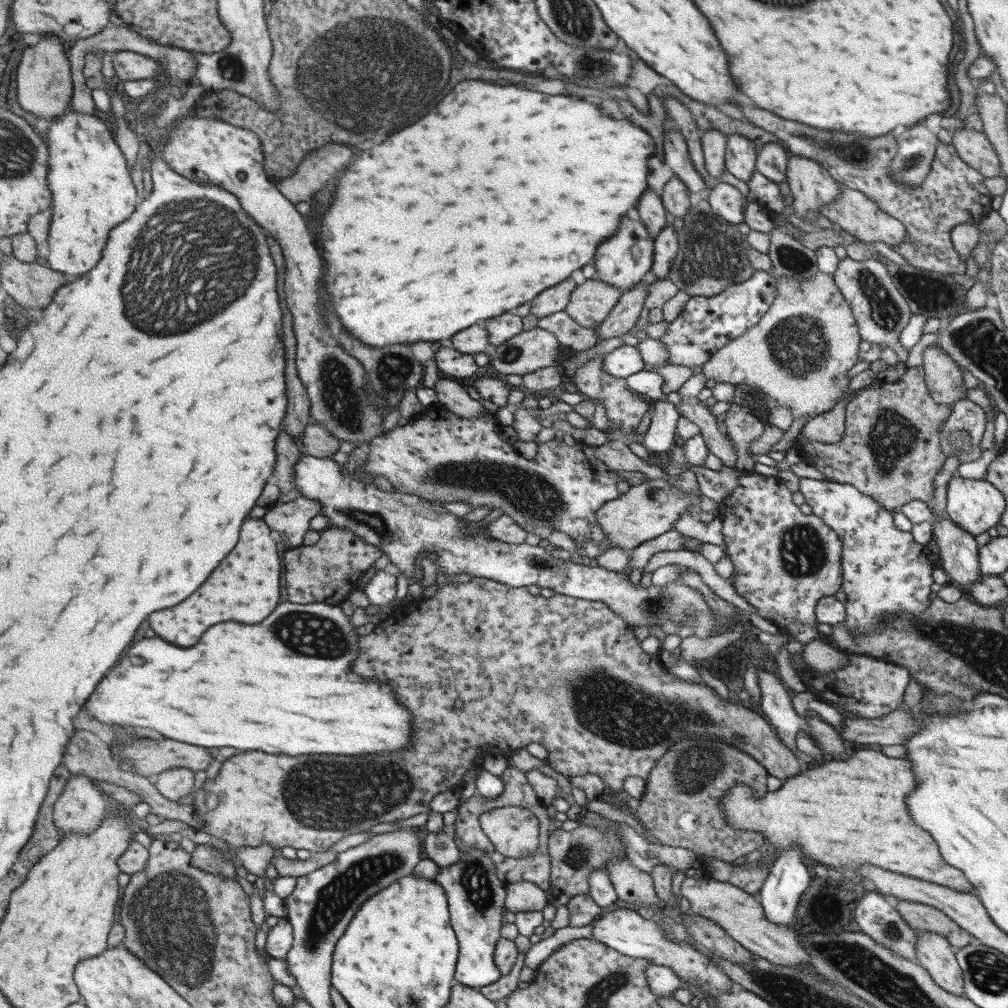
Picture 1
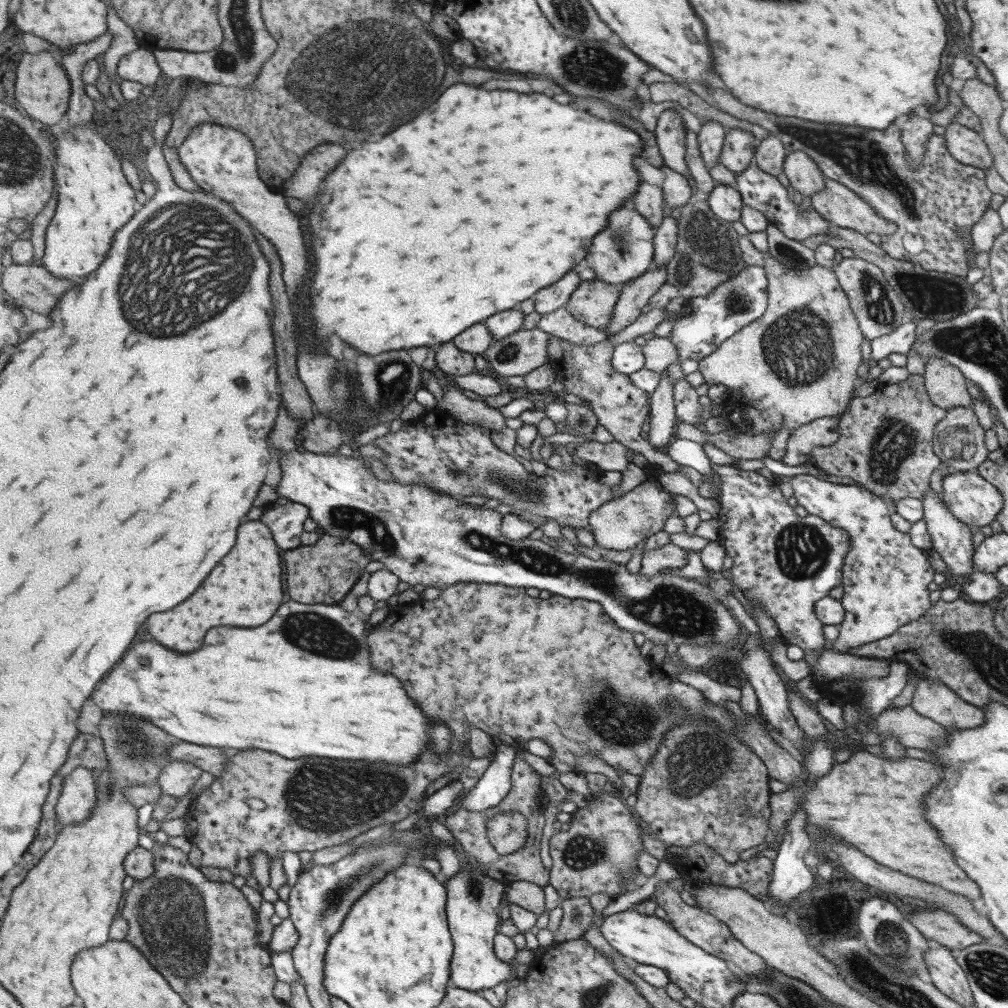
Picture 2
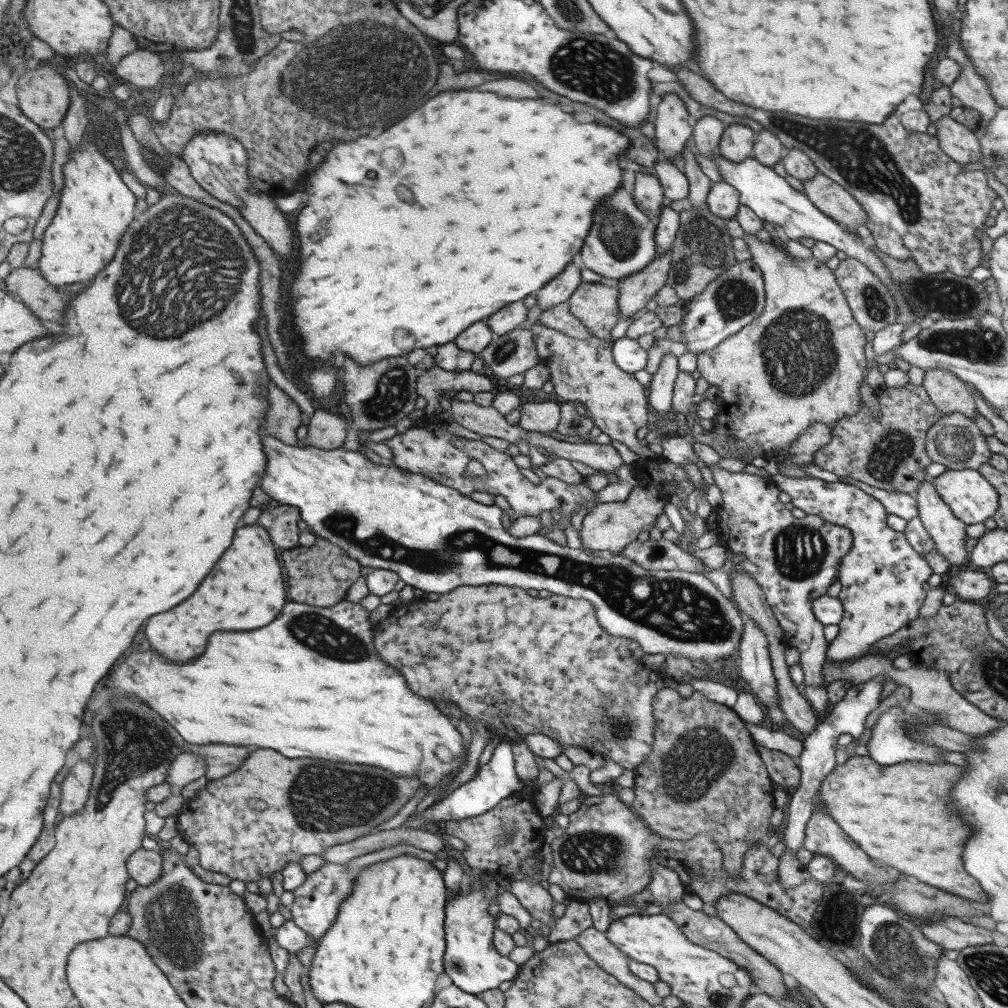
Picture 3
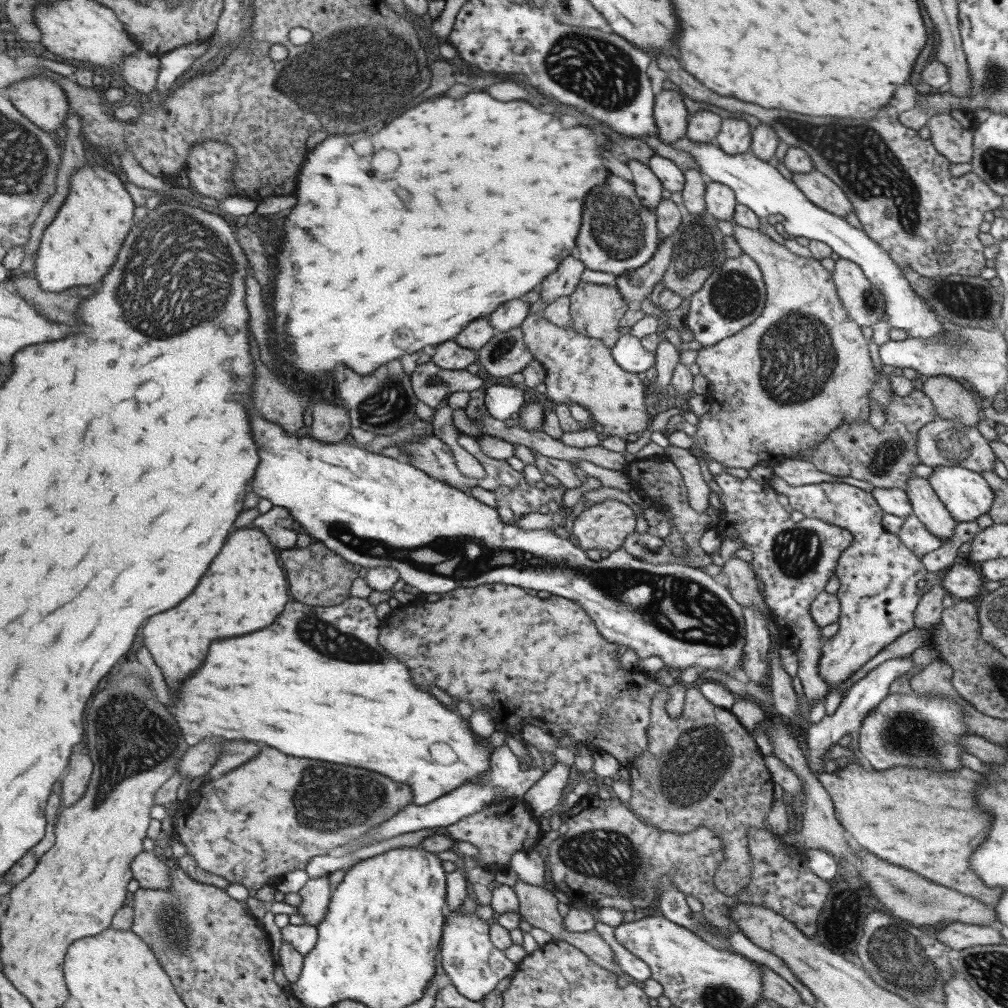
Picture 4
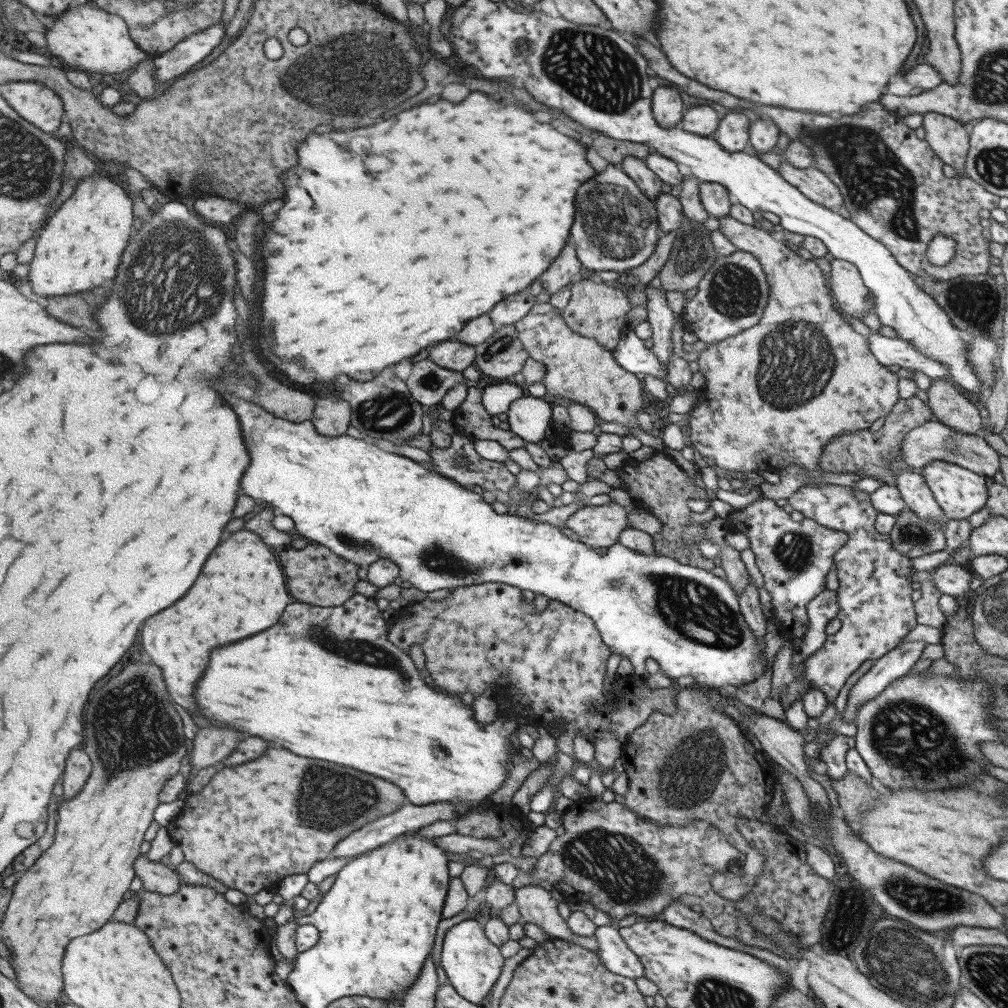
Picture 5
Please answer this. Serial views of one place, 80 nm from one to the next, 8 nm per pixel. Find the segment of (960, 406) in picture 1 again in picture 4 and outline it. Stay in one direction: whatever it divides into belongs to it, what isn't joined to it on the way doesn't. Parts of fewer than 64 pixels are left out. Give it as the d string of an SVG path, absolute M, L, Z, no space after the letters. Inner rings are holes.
M935 418L918 430L916 453L925 466L961 467L973 472L993 470L996 456L976 427L962 425L958 420Z

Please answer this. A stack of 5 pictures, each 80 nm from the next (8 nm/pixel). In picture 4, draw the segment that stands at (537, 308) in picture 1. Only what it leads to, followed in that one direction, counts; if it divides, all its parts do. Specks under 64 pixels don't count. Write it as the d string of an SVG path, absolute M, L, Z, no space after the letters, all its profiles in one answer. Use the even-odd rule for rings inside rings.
M567 256L563 264L546 276L537 288L539 297L543 302L555 302L560 296L570 295L575 286L580 282L581 272L584 266L580 260Z

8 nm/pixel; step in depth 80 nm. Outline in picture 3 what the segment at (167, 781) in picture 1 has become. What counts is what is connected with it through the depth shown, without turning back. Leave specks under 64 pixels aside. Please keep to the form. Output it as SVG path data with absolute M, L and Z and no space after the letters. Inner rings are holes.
M185 752L175 762L171 763L168 774L168 782L178 792L187 784L195 782L201 776L207 776L208 764L203 757L195 755L195 752Z

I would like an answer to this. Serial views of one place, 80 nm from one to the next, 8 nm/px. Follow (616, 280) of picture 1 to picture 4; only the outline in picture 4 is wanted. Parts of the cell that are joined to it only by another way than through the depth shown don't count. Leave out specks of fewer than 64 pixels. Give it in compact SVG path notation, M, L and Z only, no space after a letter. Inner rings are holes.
M613 174L607 178L607 184L593 188L585 196L581 222L583 224L577 236L577 258L584 268L614 274L620 281L623 273L645 264L659 245L653 210L642 205L631 182L623 182Z

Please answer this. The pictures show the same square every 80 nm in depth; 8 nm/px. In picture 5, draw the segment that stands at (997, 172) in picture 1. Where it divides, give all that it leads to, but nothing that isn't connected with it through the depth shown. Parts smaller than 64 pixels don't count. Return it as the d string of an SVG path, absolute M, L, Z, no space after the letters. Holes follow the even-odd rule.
M935 112L923 114L921 126L925 131L924 142L944 164L952 166L960 177L965 174L964 162L969 149L970 128L957 119Z

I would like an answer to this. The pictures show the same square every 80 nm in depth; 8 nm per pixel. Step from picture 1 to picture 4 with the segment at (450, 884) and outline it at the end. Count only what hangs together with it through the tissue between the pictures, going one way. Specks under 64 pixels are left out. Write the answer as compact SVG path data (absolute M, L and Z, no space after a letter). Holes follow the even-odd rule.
M469 902L463 904L461 909L447 912L446 915L440 950L442 967L452 984L469 1000L482 1002L503 978L512 977L517 970L517 964L507 958L506 953L491 940L491 925L492 921L483 920Z

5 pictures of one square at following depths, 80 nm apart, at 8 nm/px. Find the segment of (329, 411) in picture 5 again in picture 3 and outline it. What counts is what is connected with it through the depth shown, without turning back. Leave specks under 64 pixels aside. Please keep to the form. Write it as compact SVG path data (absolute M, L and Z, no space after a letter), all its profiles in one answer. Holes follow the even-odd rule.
M315 412L309 424L309 436L301 439L307 440L307 444L315 448L335 450L345 444L349 434L347 428L349 422L345 418L331 412Z

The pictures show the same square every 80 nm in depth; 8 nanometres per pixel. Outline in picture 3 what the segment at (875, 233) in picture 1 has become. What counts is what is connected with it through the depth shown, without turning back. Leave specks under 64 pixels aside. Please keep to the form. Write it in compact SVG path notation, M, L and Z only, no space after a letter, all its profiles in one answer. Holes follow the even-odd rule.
M818 172L813 178L801 183L807 200L835 222L854 227L865 225L868 221L866 212L855 197L825 175Z

